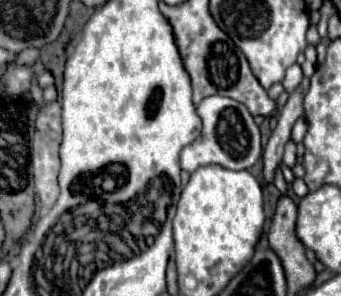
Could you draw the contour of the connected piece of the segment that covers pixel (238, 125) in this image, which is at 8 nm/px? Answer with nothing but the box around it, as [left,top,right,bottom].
[181,95,261,171]

